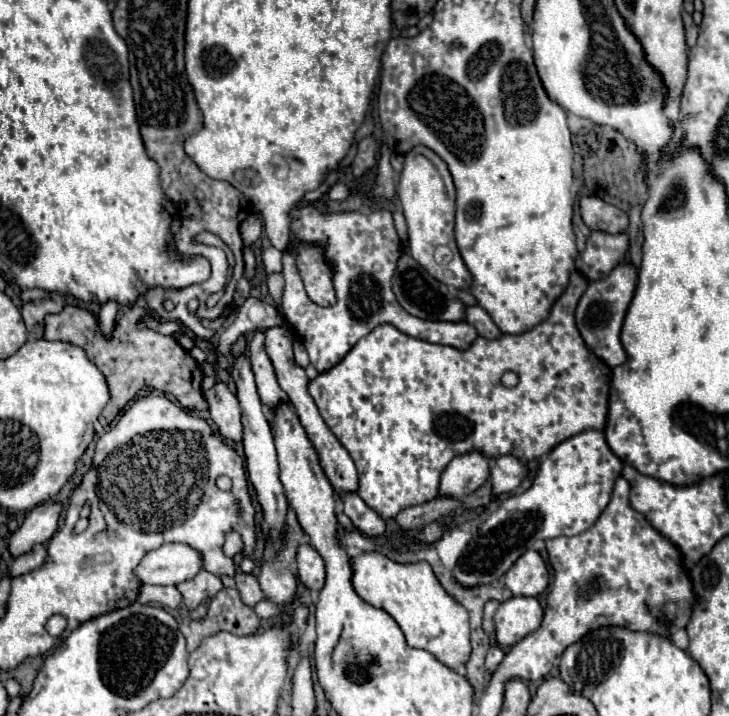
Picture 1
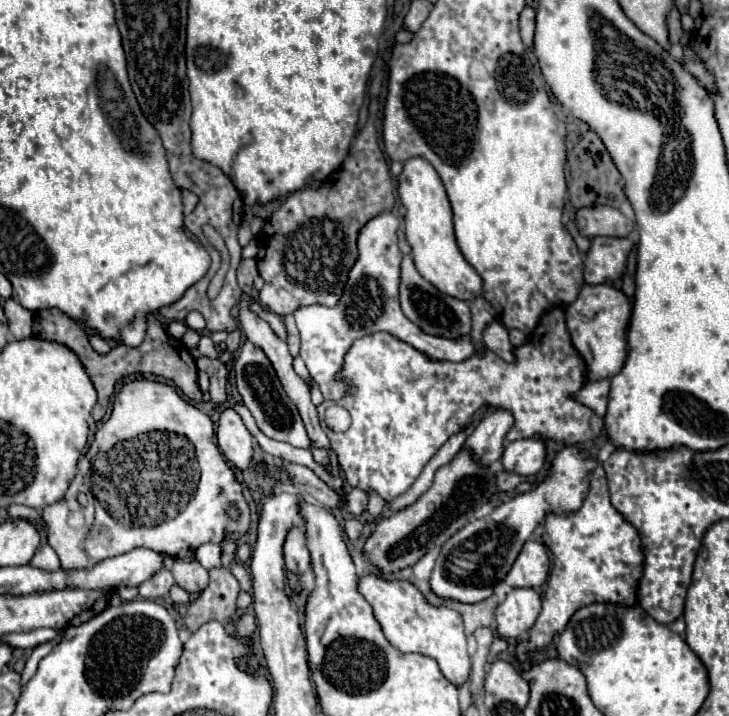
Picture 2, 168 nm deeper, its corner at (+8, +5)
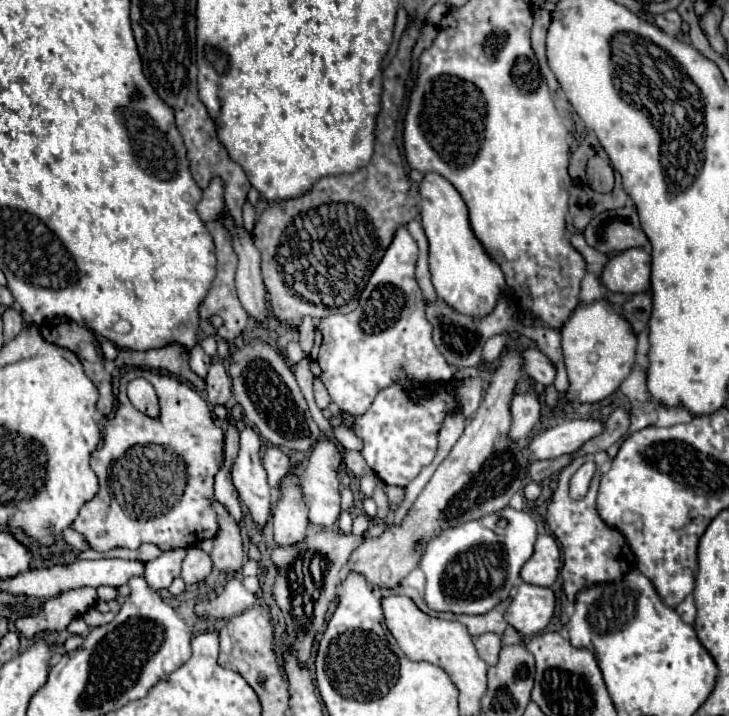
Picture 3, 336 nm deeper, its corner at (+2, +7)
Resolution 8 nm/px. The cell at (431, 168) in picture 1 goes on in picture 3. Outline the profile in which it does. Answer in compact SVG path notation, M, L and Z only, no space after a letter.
M438 173L424 175L424 181L420 183L420 197L422 227L430 243L430 275L438 297L454 311L472 319L490 315L504 287L504 273L476 239L468 219L466 203L454 185Z

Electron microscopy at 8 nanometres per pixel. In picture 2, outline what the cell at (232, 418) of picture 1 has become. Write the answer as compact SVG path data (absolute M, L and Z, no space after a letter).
M224 407L218 419L218 447L236 469L248 469L252 459L252 435L232 407Z

